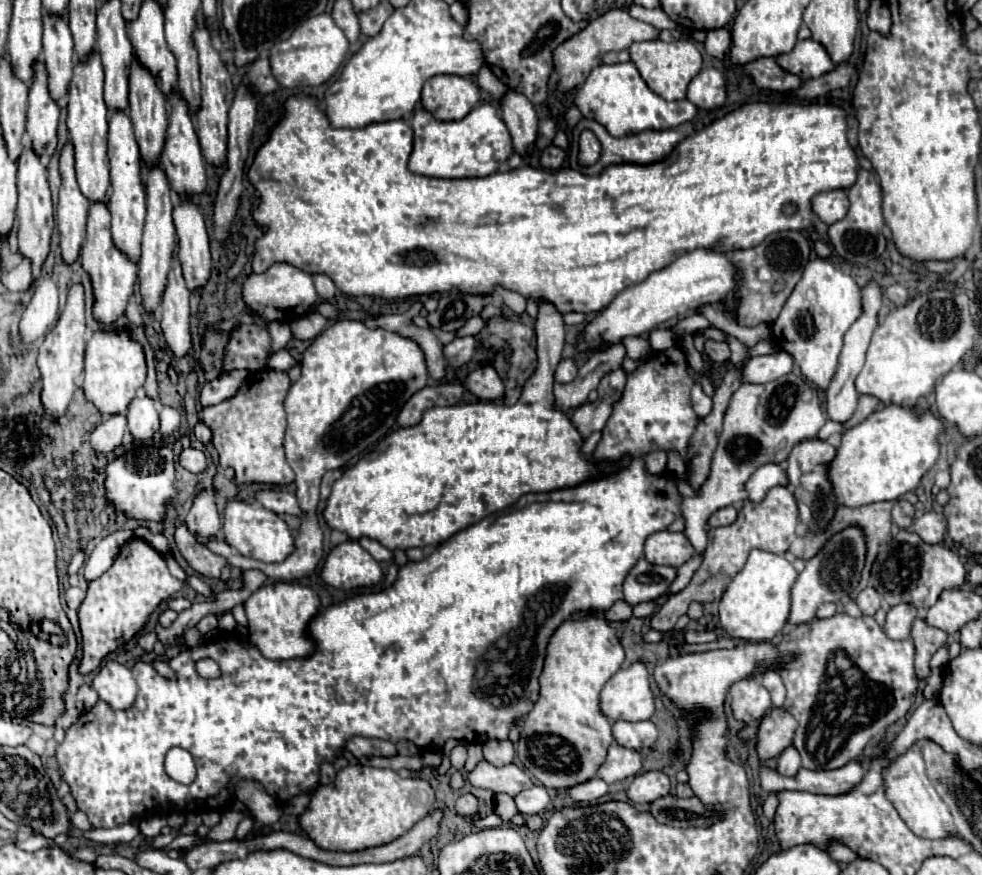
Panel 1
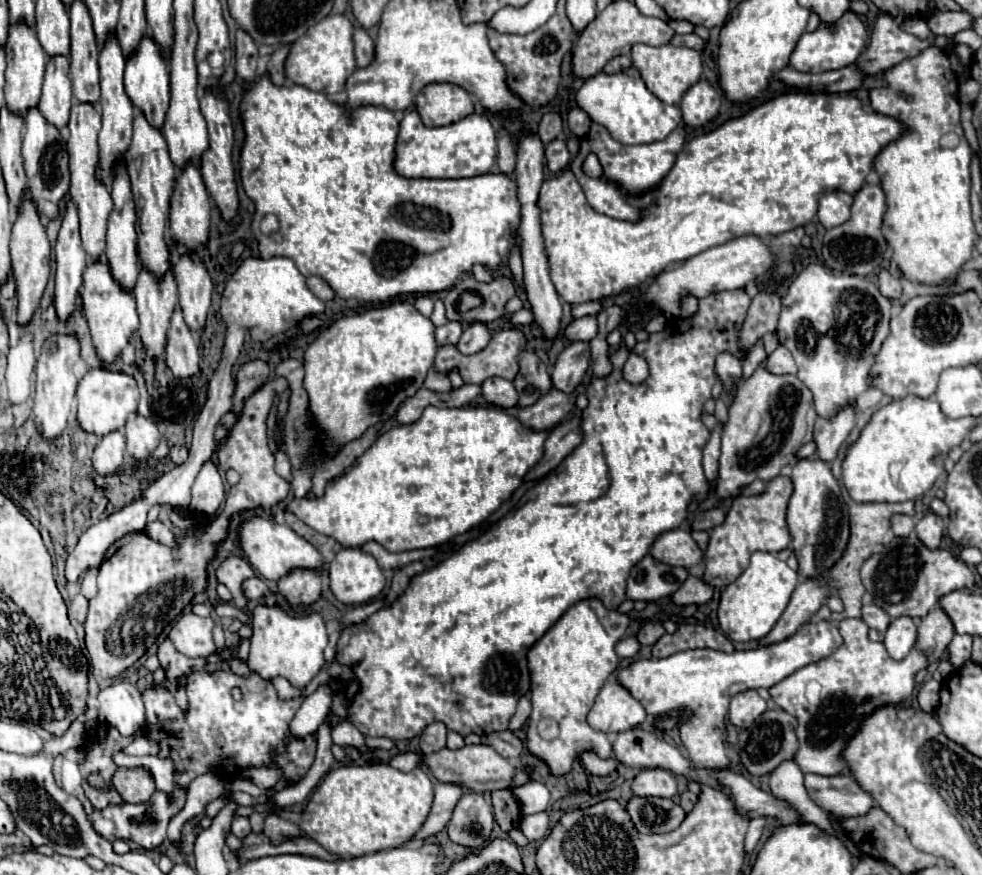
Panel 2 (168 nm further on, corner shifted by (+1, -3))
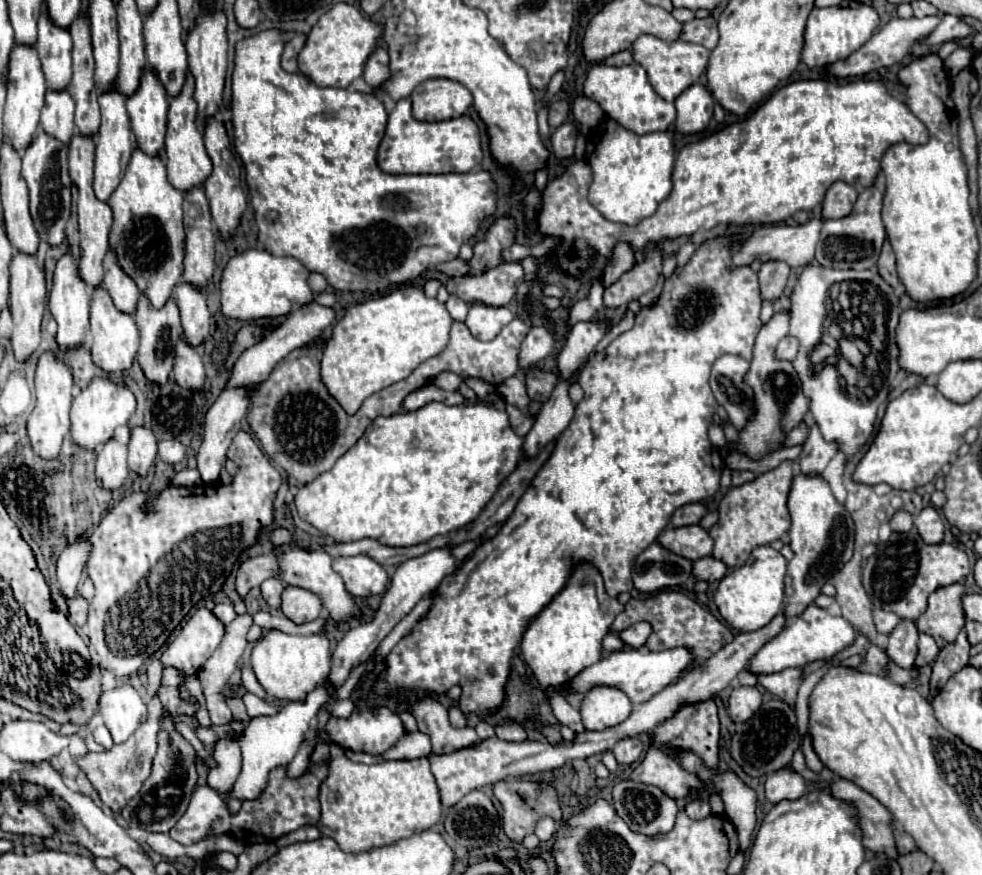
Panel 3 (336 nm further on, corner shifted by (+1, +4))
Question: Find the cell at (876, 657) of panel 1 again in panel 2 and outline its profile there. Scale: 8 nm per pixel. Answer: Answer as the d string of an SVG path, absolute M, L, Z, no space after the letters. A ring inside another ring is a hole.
M842 619L838 631L844 641L830 657L810 663L770 687L772 701L798 719L800 747L794 761L802 773L838 775L846 769L842 753L862 721L884 705L896 707L906 701L914 691L916 673L926 667L926 657L918 649L912 649L902 661L894 661L882 641L868 639L868 625L862 619Z

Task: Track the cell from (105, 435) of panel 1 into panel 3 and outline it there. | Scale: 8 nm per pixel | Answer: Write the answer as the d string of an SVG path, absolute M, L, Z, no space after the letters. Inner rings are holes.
M112 438L96 454L98 454L98 460L96 460L98 486L106 490L120 488L130 474L126 464L126 446Z

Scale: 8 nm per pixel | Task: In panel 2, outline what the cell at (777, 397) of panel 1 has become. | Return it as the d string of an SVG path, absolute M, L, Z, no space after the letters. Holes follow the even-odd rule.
M762 363L754 375L740 383L728 409L728 421L722 433L722 455L714 493L720 499L738 497L754 479L770 481L784 465L790 465L798 449L812 441L816 411L812 393L796 375L774 375Z

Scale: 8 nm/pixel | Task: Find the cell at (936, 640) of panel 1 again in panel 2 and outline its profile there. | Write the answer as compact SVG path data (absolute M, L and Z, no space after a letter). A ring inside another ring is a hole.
M936 607L918 623L916 649L926 655L928 663L938 663L944 657L948 643L954 637L954 625L948 615Z

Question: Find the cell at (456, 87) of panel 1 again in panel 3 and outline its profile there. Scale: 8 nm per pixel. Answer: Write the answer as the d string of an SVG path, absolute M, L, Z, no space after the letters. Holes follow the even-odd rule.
M448 78L426 80L412 92L412 114L422 122L440 122L464 116L472 104L472 94L460 82Z

